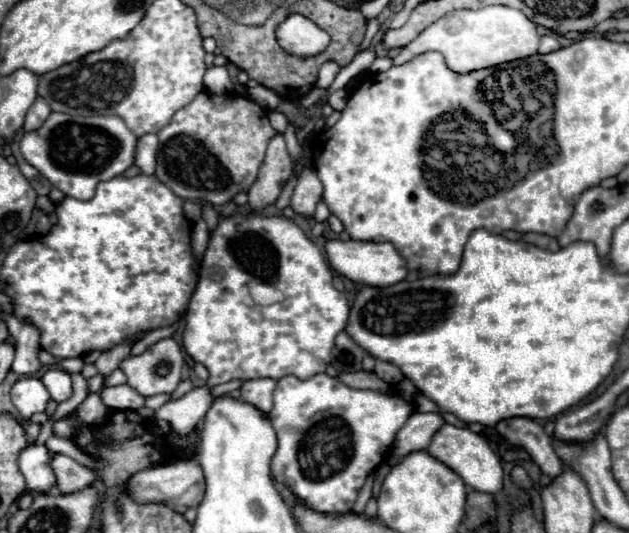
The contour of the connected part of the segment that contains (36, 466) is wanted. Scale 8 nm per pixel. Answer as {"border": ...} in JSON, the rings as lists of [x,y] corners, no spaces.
{"border":[[[27,446],[19,454],[19,468],[25,476],[27,490],[25,492],[37,492],[47,494],[55,486],[55,472],[49,466],[51,454],[45,446]]]}

